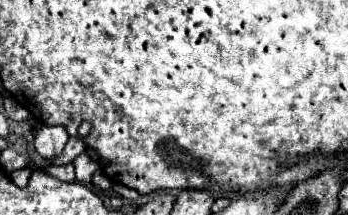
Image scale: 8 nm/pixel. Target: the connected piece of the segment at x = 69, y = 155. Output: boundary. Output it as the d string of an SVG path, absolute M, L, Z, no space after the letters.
M69 137L69 141L67 141L67 145L65 145L65 149L63 149L63 153L55 159L55 163L57 165L63 165L63 163L71 163L79 153L83 153L85 151L85 143L79 139L79 137Z

